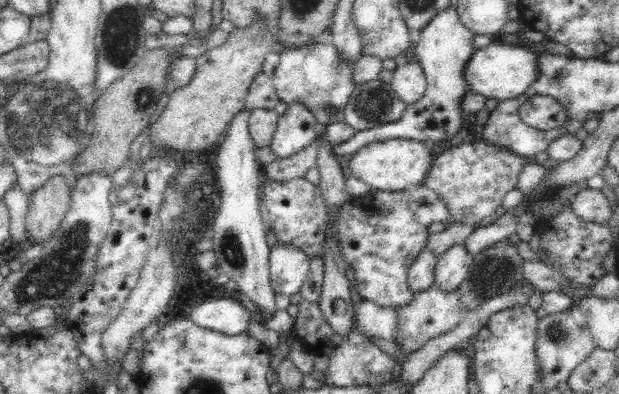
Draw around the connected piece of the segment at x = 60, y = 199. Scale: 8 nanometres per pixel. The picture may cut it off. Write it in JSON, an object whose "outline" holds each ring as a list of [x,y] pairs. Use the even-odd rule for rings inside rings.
{"outline":[[[56,175],[47,178],[42,186],[29,194],[25,224],[32,244],[44,244],[64,218],[71,196],[68,195],[64,177]]]}

